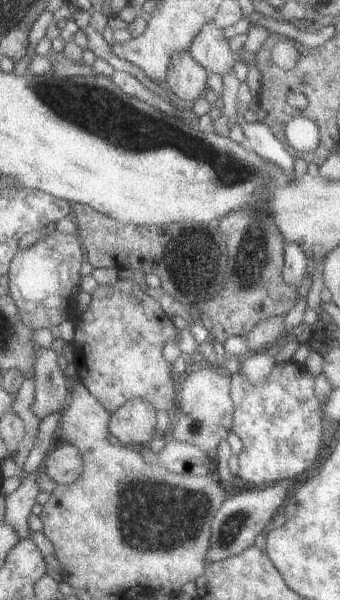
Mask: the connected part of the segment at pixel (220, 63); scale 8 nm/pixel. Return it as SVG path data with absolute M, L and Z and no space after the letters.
M209 21L201 27L201 31L195 35L195 39L189 45L188 53L197 64L207 71L207 74L231 73L236 62L237 55L230 48L230 41L225 37L223 29L215 25L215 21Z

